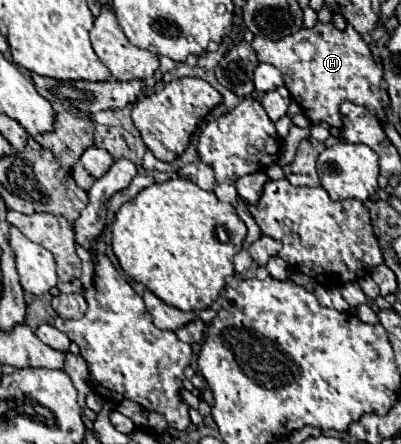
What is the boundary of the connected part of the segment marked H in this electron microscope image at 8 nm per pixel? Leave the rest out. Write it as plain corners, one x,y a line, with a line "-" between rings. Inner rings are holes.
317,22
313,28
303,26
295,34
285,36
277,42
255,36
251,46
259,62
269,62
281,70
287,90
313,124
323,120
329,126
339,128
339,104
345,100
367,106
369,112
375,114
379,120
385,118
379,96
383,70
377,70
367,42
351,24
345,30
339,30
333,22

